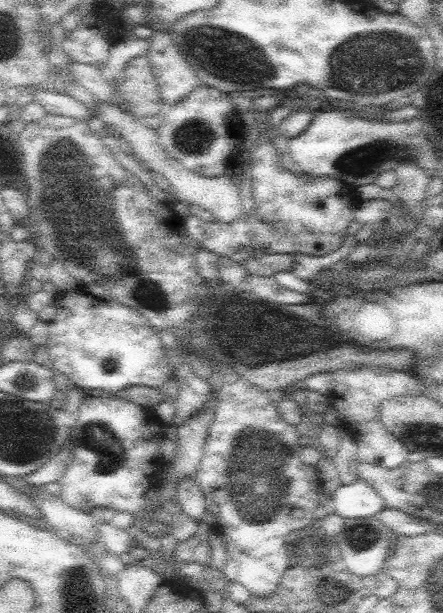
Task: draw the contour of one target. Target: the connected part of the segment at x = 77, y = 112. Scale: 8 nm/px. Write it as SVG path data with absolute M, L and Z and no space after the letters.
M35 91L34 99L45 108L47 114L57 114L75 120L90 120L94 116L86 105L65 92L59 94L55 91Z

